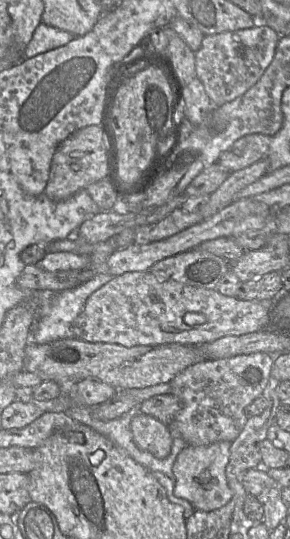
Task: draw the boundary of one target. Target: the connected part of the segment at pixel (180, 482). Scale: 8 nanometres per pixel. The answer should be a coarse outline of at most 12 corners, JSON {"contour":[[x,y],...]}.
{"contour":[[231,442],[187,445],[173,464],[175,496],[212,511],[232,497]]}

